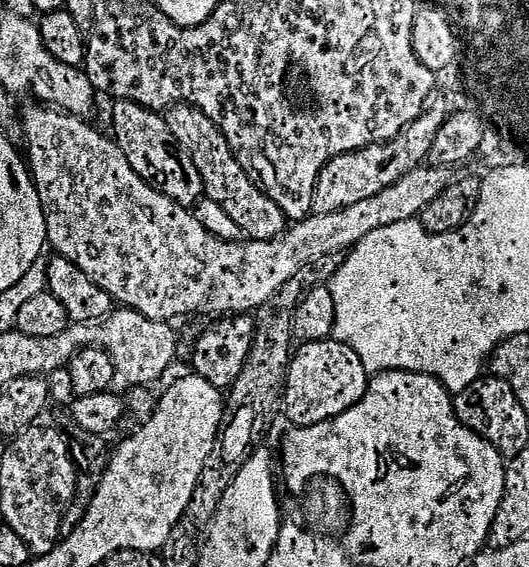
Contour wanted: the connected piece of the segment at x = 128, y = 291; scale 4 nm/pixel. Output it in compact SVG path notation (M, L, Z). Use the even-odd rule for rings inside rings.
M55 107L36 108L40 109L26 113L26 160L48 219L47 244L90 275L121 306L134 309L147 319L172 323L175 317L188 317L203 309L215 315L244 315L262 307L310 259L349 252L350 213L346 209L330 215L309 215L275 241L218 239L198 223L191 208L174 203L154 186L147 185L138 171L130 167L126 155L122 155L111 136L103 137L94 126L87 125L87 120Z

